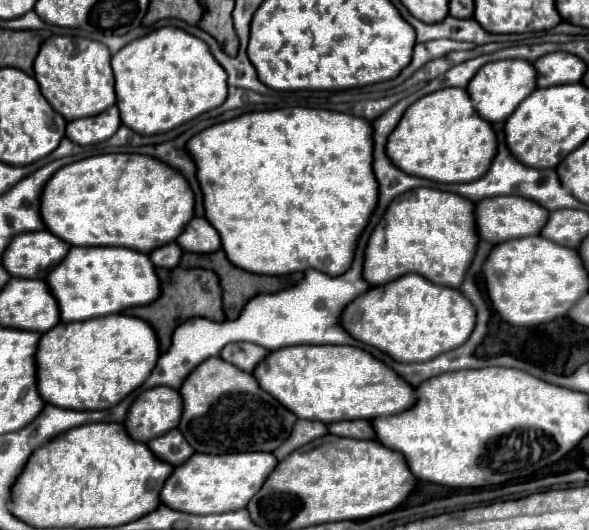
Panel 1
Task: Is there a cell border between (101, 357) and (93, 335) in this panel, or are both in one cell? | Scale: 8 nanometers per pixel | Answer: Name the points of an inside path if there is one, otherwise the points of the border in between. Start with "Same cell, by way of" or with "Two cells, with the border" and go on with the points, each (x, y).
Same cell, by way of (109, 341)

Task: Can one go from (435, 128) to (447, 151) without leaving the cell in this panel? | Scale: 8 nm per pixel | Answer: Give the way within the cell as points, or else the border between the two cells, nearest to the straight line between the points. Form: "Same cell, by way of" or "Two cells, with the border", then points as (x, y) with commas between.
Same cell, by way of (442, 147), (452, 147)

